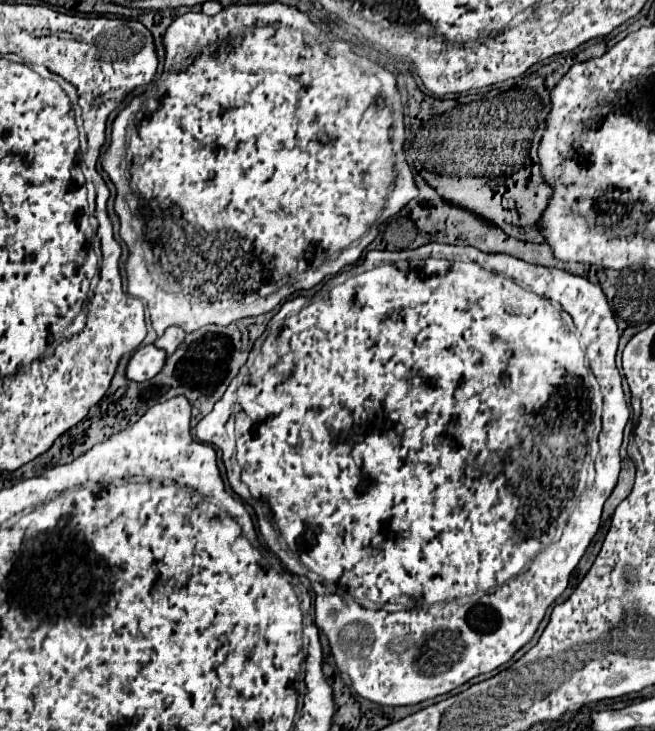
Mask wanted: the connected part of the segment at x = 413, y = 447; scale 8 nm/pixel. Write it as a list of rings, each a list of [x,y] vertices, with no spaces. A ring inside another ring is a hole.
[[[427,243],[411,250],[371,250],[361,265],[330,278],[313,297],[285,301],[269,321],[263,337],[254,343],[253,346],[263,344],[263,347],[253,365],[241,367],[225,395],[215,403],[215,409],[197,423],[197,439],[217,445],[223,451],[222,460],[233,491],[245,503],[257,507],[259,531],[269,549],[289,571],[297,575],[303,573],[303,569],[297,569],[295,559],[299,559],[309,573],[315,573],[319,581],[323,581],[311,583],[315,591],[317,627],[329,639],[337,669],[349,675],[353,689],[363,699],[393,707],[417,705],[449,693],[481,673],[495,671],[533,639],[547,607],[567,589],[571,571],[577,567],[599,529],[603,503],[611,495],[621,469],[619,447],[629,419],[629,409],[623,399],[621,375],[615,365],[621,336],[615,319],[599,285],[593,285],[585,277],[551,267],[537,267],[505,253],[483,253],[475,247],[441,243]],[[598,381],[599,391],[603,393],[603,423],[599,433],[601,453],[595,459],[595,481],[583,487],[575,473],[583,473],[583,479],[587,479],[589,443],[595,433],[597,415],[591,411],[583,423],[571,427],[569,407],[573,407],[573,403],[589,403],[585,401],[589,399],[585,389],[589,391],[591,384]]]

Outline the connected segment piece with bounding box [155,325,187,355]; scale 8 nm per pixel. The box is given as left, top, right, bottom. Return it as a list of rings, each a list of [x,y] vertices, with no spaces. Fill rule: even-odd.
[[[173,325],[173,327],[169,327],[169,329],[155,341],[155,345],[161,347],[161,349],[165,349],[167,355],[171,355],[171,353],[185,341],[185,337],[187,337],[187,333],[183,333],[181,327]]]

